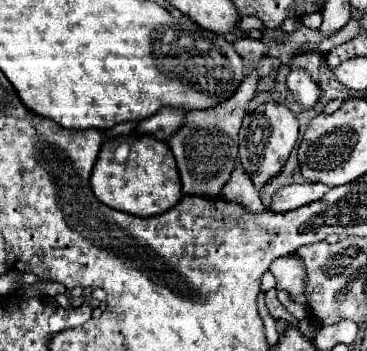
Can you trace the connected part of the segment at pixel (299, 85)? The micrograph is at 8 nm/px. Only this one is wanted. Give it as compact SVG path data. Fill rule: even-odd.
M291 70L287 76L287 88L291 90L293 100L303 108L315 108L319 102L319 86L311 80L311 76L303 70Z

